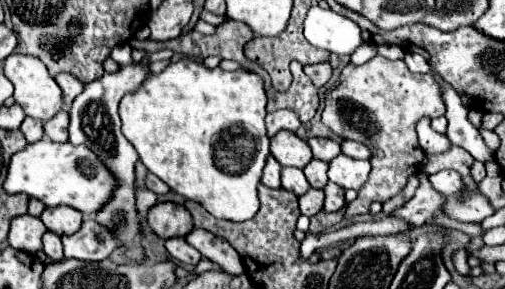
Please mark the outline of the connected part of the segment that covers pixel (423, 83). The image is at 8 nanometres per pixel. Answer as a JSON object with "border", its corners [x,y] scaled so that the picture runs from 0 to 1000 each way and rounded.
{"border":[[[743,190],[719,225],[691,218],[671,266],[671,294],[644,322],[640,426],[671,474],[731,495],[739,509],[735,599],[727,633],[711,654],[703,696],[687,709],[683,751],[731,737],[739,696],[766,696],[786,675],[806,612],[830,592],[830,495],[822,433],[834,405],[881,398],[881,363],[861,273],[850,253],[814,253],[802,211],[774,211]]]}

